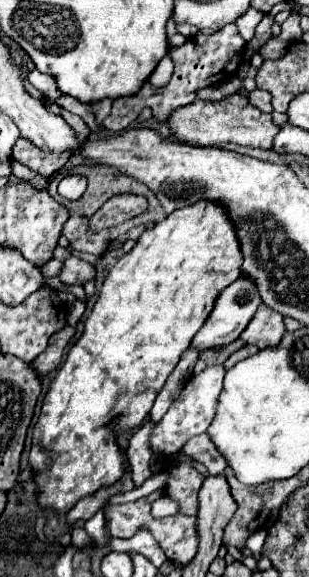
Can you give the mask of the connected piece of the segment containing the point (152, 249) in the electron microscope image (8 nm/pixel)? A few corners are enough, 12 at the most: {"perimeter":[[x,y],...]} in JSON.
{"perimeter":[[219,203],[111,267],[49,385],[29,463],[67,513],[241,273]]}

